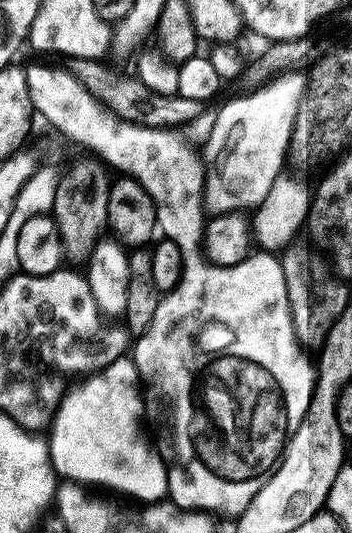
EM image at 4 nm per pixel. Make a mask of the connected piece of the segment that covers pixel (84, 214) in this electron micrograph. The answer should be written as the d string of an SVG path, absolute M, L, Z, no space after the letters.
M83 156L76 166L62 171L57 184L57 196L51 205L51 214L55 219L64 255L79 264L86 263L95 245L104 237L109 212L109 192L112 179L107 178L108 171L94 157Z

